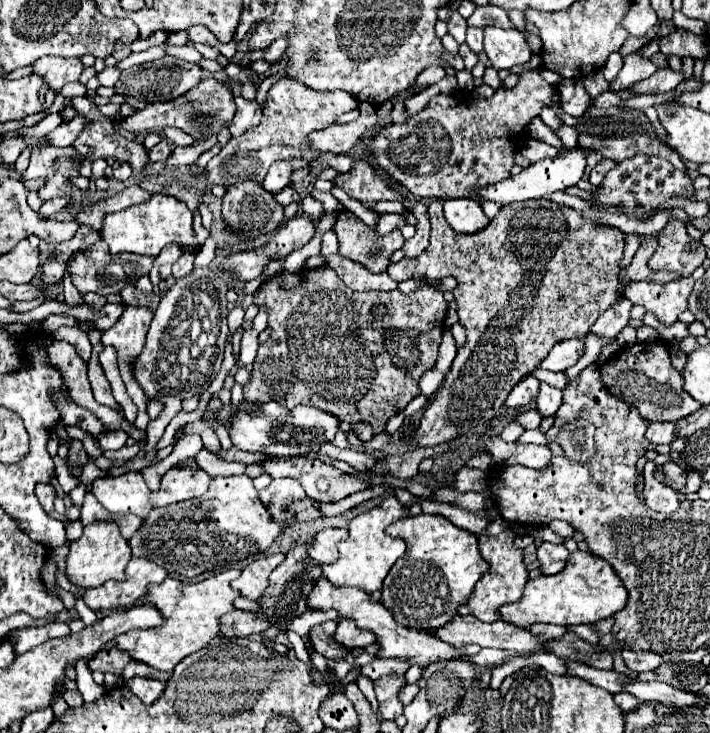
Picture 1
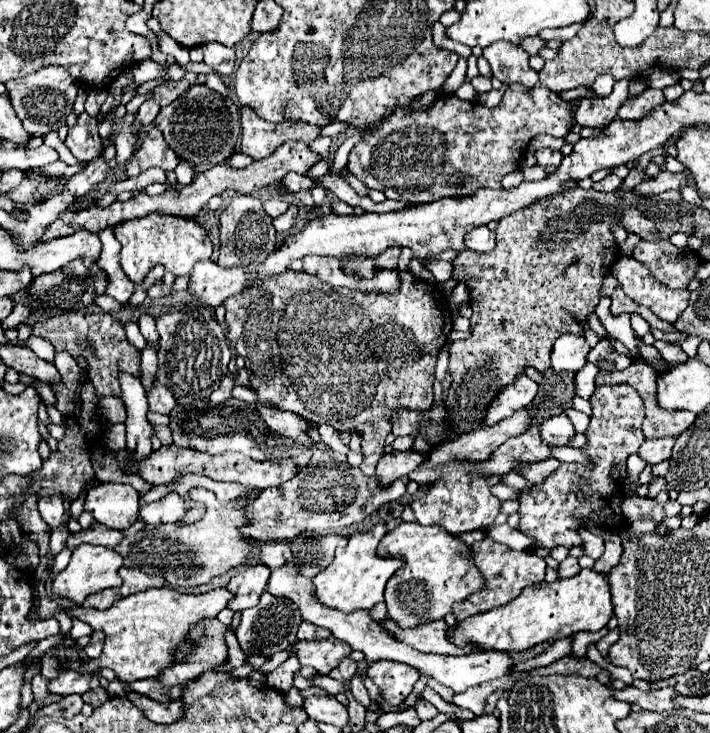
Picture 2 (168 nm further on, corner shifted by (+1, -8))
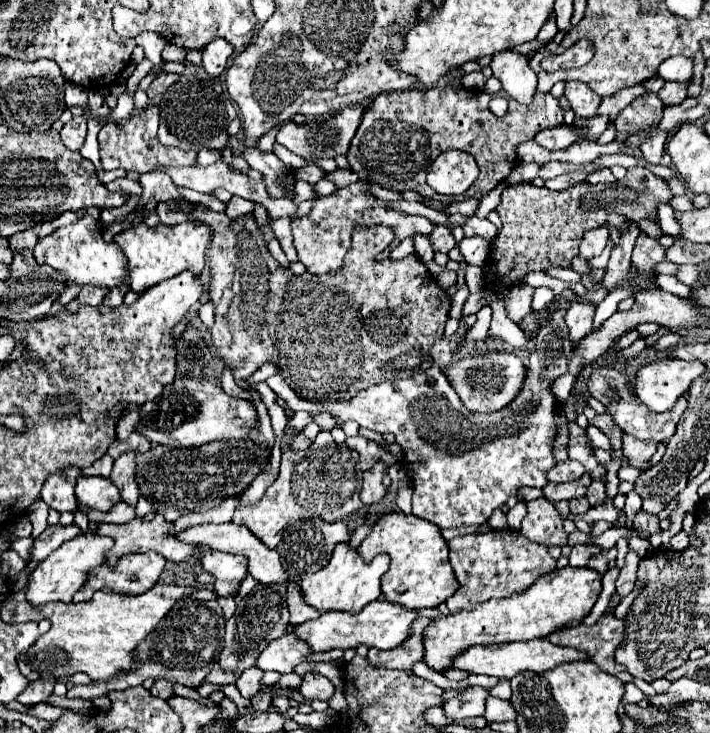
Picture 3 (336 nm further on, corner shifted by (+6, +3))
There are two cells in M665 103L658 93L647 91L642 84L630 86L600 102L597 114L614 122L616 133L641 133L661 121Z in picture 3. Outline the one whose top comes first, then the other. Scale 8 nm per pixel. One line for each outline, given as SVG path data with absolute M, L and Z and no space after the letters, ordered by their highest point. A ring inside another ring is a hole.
M642 84L621 89L621 91L616 91L613 95L606 96L602 99L597 114L609 117L609 122L614 122L616 116L620 114L620 111L622 111L624 107L630 105L636 97L643 95L646 91L647 90Z
M646 91L624 107L616 116L614 126L616 133L641 133L649 130L661 121L665 103L658 93Z

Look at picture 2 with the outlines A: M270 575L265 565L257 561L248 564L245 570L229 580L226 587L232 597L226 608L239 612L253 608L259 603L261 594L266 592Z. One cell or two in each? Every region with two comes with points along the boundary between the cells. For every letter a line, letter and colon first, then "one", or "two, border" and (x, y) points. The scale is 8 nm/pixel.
A: one

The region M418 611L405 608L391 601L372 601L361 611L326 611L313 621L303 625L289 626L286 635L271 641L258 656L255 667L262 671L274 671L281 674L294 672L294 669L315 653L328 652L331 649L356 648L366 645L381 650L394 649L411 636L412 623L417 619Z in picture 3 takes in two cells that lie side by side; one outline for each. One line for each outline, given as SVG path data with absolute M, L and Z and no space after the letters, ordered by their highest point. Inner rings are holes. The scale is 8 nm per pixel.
M372 601L368 605L364 606L361 611L354 613L344 611L326 611L323 612L320 617L313 619L313 621L306 621L303 625L289 626L287 632L292 632L297 635L303 641L308 642L308 646L315 653L328 652L331 649L349 649L356 648L359 645L366 645L368 648L375 648L381 650L394 649L398 645L403 644L404 641L411 636L412 623L417 619L418 611L415 609L405 608L397 603L391 603L391 601Z
M292 632L271 641L258 656L255 667L262 671L274 671L281 674L294 672L294 669L314 655L307 641L303 641Z

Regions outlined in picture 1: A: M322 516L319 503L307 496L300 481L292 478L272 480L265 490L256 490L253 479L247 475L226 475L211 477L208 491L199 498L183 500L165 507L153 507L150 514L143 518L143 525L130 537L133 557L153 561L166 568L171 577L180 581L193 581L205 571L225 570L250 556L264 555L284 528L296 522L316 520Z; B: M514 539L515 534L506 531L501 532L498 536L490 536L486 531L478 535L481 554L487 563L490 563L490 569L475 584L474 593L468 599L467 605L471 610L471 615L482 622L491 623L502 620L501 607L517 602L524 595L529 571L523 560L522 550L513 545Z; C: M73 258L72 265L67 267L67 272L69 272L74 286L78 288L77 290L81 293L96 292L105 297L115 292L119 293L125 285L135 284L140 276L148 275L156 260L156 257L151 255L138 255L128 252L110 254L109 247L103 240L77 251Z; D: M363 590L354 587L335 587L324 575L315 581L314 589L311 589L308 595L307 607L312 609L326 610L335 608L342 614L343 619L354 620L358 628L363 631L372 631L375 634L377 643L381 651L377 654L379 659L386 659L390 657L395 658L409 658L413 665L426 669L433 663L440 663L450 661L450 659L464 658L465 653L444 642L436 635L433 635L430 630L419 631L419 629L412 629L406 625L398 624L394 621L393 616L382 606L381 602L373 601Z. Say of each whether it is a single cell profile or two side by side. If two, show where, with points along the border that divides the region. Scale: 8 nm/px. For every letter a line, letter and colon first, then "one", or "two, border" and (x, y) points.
A: two, border (259, 491), (259, 499), (264, 504), (266, 510), (277, 521), (285, 522), (288, 525)
B: one
C: one
D: one

